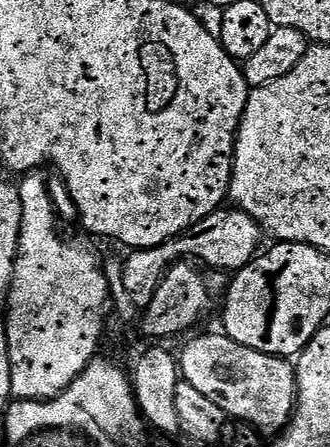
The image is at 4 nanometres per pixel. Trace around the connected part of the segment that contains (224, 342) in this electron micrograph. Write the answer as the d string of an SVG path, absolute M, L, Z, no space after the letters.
M223 333L202 335L192 340L180 353L178 359L181 376L185 382L193 385L200 393L210 397L229 418L263 429L283 430L291 420L295 411L296 396L299 395L296 383L295 366L283 356L258 353L249 346L239 345Z

